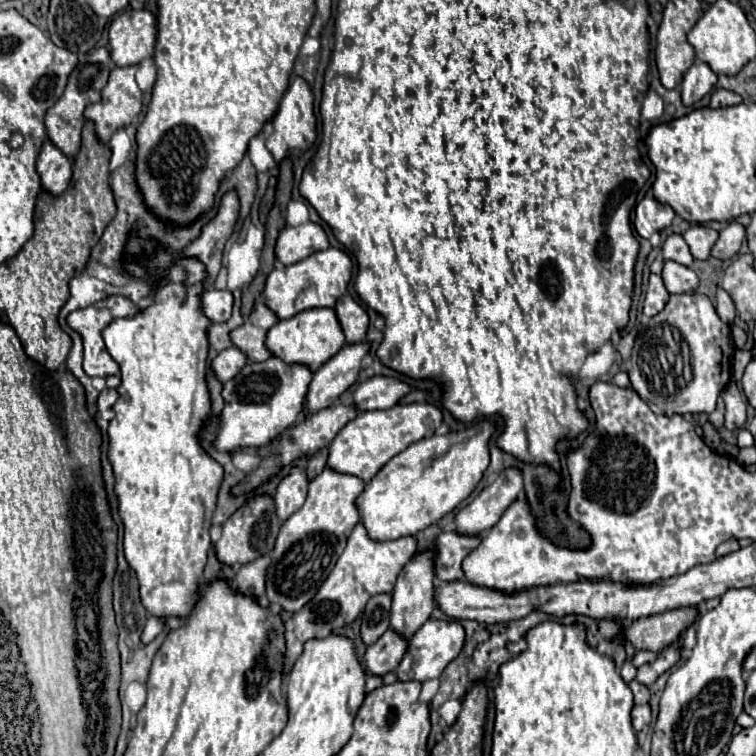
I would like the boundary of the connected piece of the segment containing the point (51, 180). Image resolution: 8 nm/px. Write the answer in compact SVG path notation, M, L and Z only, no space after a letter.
M45 141L37 157L37 173L43 191L49 191L49 195L61 195L71 179L71 161L51 141Z

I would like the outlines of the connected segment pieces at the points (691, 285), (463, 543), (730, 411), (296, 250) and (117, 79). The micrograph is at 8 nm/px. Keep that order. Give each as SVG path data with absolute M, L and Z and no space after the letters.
M665 261L661 277L663 277L669 293L689 293L689 291L695 291L697 283L699 283L699 279L691 267L679 265L675 261Z
M457 531L441 533L435 539L435 549L437 549L435 573L437 573L437 577L441 577L443 581L461 579L461 563L465 559L465 555L469 555L469 551L473 551L473 547L477 547L477 543L481 543L481 535L463 535Z
M729 381L721 393L725 401L725 429L737 431L743 429L747 421L747 401L735 381Z
M307 221L297 227L285 227L279 233L275 253L283 265L293 265L327 247L329 247L329 239L325 229L319 223Z
M135 65L115 67L101 93L101 101L85 109L85 119L95 123L95 133L101 143L109 143L111 135L131 125L141 111L141 89L135 83L135 71Z

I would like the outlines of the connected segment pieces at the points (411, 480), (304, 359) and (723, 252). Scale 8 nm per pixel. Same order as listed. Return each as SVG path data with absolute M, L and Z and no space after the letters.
M483 419L463 431L421 439L395 455L367 483L367 489L357 499L361 521L367 527L369 537L389 541L403 535L415 535L453 511L481 481L489 465L489 439L493 431L493 421Z
M307 309L275 323L267 333L265 345L285 363L305 363L313 371L317 371L345 345L345 335L341 335L341 325L337 323L337 315L333 315L333 309Z
M731 221L719 233L719 239L717 239L715 247L711 249L711 255L717 259L723 259L723 261L729 261L739 253L743 239L745 239L745 227L739 221Z

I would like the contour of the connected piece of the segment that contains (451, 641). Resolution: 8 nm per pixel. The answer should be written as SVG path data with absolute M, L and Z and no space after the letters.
M429 619L413 637L407 655L403 657L401 665L397 667L397 679L401 681L429 681L437 679L443 669L461 653L465 641L465 629L457 621L439 621L439 619Z

